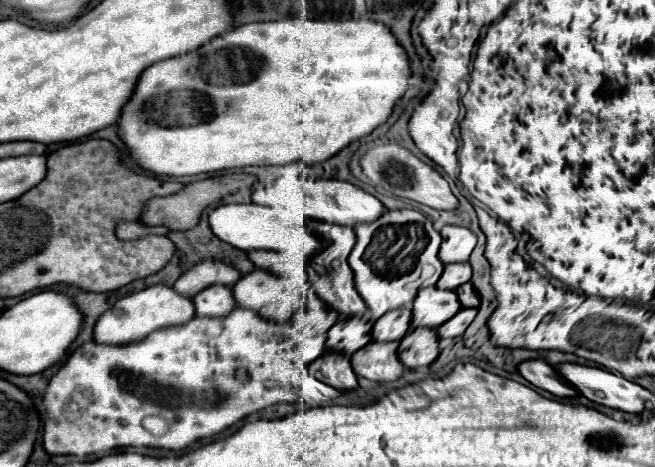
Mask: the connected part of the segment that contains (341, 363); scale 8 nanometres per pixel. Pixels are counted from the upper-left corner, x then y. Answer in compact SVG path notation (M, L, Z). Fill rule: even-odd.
M325 352L309 366L309 372L317 380L337 388L339 392L351 392L351 390L357 390L359 386L357 376L349 364L349 356L345 354Z

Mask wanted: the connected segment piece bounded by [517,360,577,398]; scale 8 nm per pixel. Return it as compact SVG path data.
M525 360L517 366L517 372L529 384L533 384L541 390L547 390L553 396L561 396L561 398L577 396L577 390L571 384L567 384L565 380L561 380L545 360Z

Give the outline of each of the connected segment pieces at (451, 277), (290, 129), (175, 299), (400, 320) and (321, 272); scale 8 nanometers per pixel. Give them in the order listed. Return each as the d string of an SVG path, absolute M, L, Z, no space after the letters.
M449 264L449 266L445 266L445 270L435 286L441 290L457 290L461 284L465 284L469 280L471 280L469 264Z
M365 18L253 22L217 36L195 52L149 66L123 108L119 136L139 166L159 176L195 176L295 160L317 164L385 124L409 86L409 56L385 24L373 24Z
M151 286L151 288L145 288L141 292L135 292L115 302L115 306L109 308L97 320L95 342L105 344L105 346L127 346L127 344L147 338L155 330L169 328L169 326L181 326L193 318L195 318L195 308L189 298L177 294L169 286Z
M411 308L391 310L375 322L371 330L371 338L379 342L403 340L405 334L409 332L409 322L411 322Z
M317 222L319 226L315 226L321 236L325 236L329 240L329 246L323 248L323 252L317 256L317 264L313 262L313 266L309 266L307 274L309 274L309 282L311 282L311 288L315 290L315 294L329 306L333 308L335 312L339 312L341 318L353 318L353 316L361 316L365 312L365 302L363 298L357 294L355 286L353 286L353 270L349 268L347 264L347 254L351 252L351 246L355 242L353 238L353 232L345 226L329 226L329 224L323 224Z

